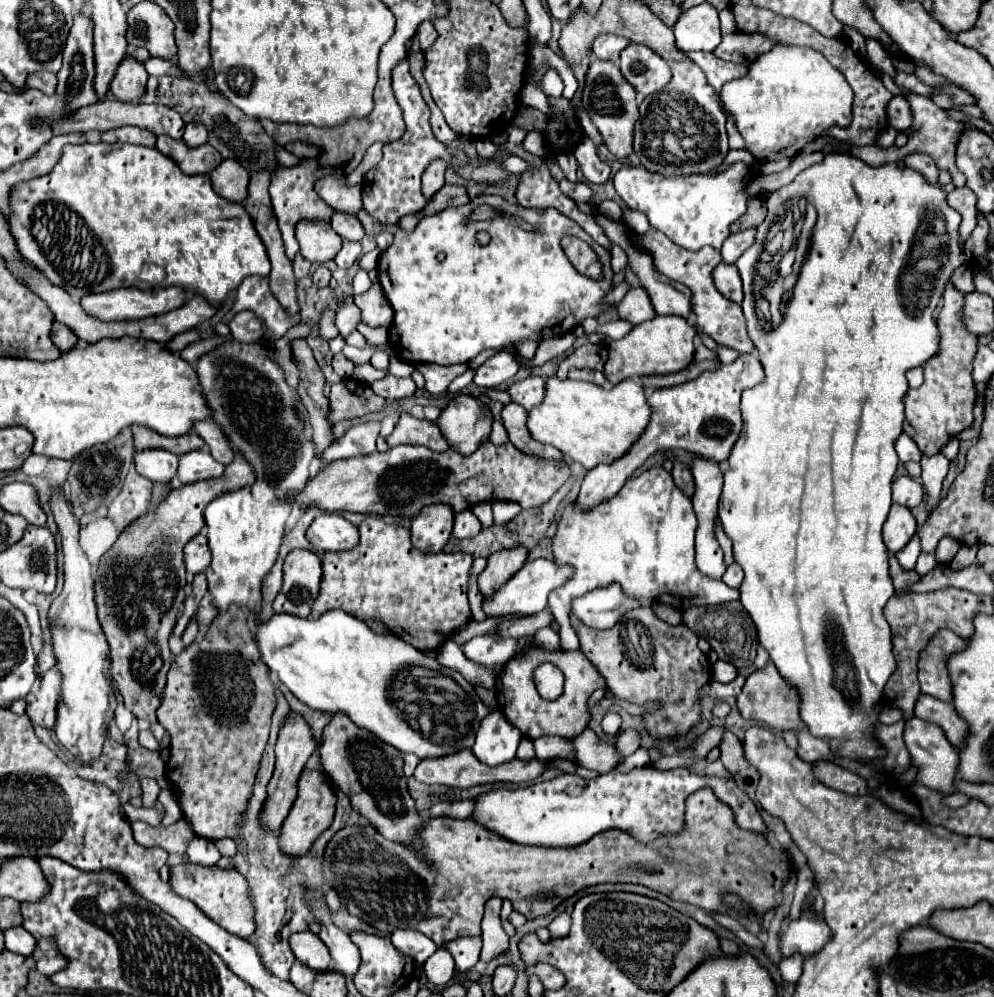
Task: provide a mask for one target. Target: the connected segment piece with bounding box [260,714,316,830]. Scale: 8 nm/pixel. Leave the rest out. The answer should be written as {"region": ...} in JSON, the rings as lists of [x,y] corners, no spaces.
{"region":[[[290,714],[286,718],[286,722],[280,728],[278,740],[276,740],[276,770],[274,776],[268,784],[268,800],[264,804],[262,810],[262,826],[268,830],[280,830],[284,818],[288,816],[294,800],[296,800],[296,784],[298,784],[298,776],[304,770],[306,760],[310,758],[310,754],[316,750],[316,740],[314,734],[308,726],[308,722],[304,720],[302,714]]]}

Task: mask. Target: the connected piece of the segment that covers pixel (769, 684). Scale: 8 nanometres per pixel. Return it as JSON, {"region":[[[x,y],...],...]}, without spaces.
{"region":[[[768,662],[768,666],[764,670],[756,670],[752,672],[748,678],[746,678],[746,684],[740,692],[740,696],[736,698],[736,706],[738,706],[738,712],[744,720],[752,720],[752,722],[758,722],[766,728],[772,728],[772,730],[798,730],[802,720],[800,720],[800,714],[798,714],[798,692],[784,682],[784,678],[778,674],[776,666],[772,662]]]}

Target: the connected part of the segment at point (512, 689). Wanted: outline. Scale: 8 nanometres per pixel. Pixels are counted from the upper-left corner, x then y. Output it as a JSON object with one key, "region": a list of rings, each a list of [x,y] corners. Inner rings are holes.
{"region":[[[534,648],[522,654],[522,658],[512,658],[506,662],[502,674],[496,678],[496,690],[498,690],[498,706],[506,720],[516,726],[524,738],[536,740],[540,736],[562,736],[562,738],[576,738],[590,722],[590,710],[588,710],[588,698],[594,690],[604,688],[604,678],[594,668],[594,664],[580,652],[580,650],[556,650],[548,652],[544,648]],[[542,662],[552,662],[564,672],[564,692],[558,700],[546,702],[540,698],[532,672]]]}

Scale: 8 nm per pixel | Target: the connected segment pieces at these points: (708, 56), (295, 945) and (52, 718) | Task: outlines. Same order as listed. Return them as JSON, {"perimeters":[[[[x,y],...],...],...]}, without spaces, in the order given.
{"perimeters":[[[[682,52],[682,54],[688,56],[692,62],[696,62],[704,70],[710,86],[714,86],[716,92],[720,92],[724,82],[734,80],[734,78],[746,74],[746,70],[748,70],[744,64],[722,62],[712,52]]],[[[310,930],[296,932],[290,938],[290,948],[292,948],[296,960],[310,966],[312,970],[328,970],[330,960],[332,960],[330,952],[328,952],[326,944]]],[[[56,666],[44,672],[40,678],[40,688],[26,696],[26,716],[32,724],[52,730],[56,724],[56,708],[62,694],[62,674]]]]}

